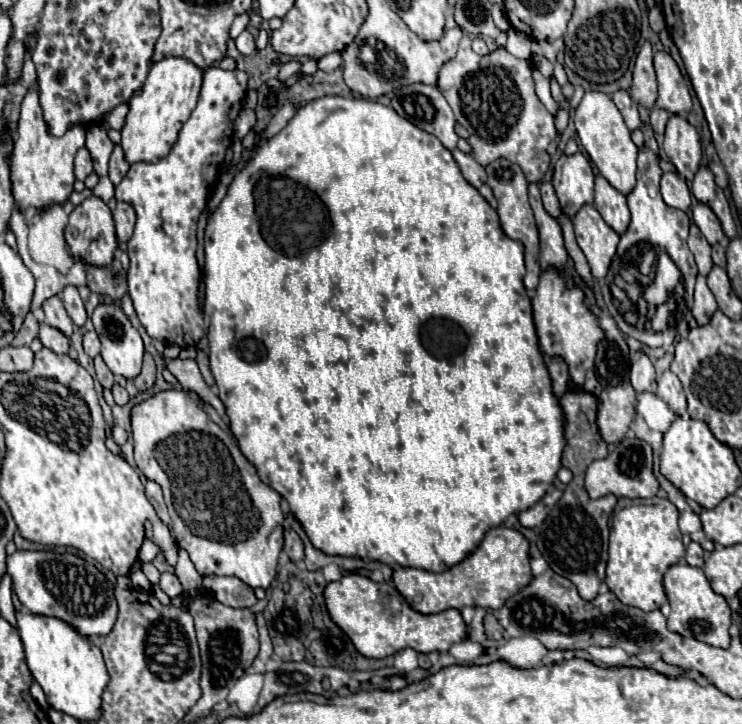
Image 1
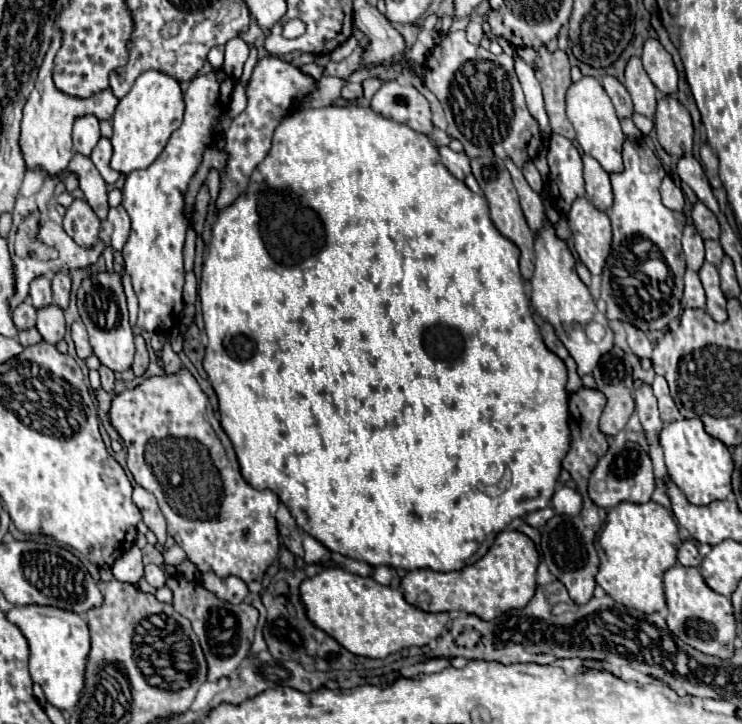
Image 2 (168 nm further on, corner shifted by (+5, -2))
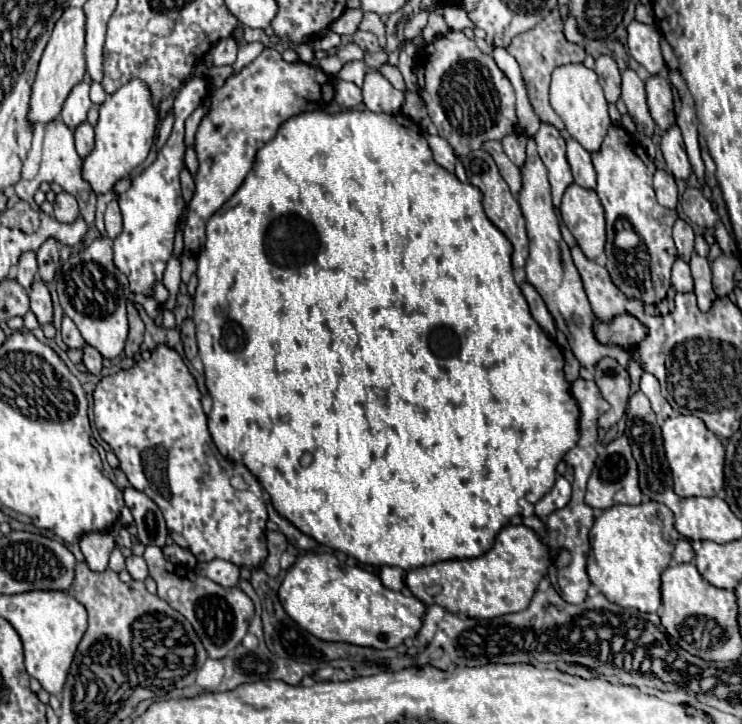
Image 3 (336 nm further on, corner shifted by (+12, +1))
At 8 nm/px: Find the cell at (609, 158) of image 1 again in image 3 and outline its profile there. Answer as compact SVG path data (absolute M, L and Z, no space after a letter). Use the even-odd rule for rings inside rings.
M582 63L578 65L562 65L552 73L550 83L550 105L560 115L560 119L566 125L566 131L588 151L596 153L600 151L602 139L606 137L610 129L610 117L608 117L608 103L604 99L602 87L598 83L598 77L592 69L586 69Z

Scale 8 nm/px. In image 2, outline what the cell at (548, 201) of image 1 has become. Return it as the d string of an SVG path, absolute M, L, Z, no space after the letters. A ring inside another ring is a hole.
M527 162L527 166L523 166L521 170L523 170L523 176L527 178L529 186L531 186L535 192L541 192L541 188L543 188L543 180L541 180L539 170L533 166L533 162Z

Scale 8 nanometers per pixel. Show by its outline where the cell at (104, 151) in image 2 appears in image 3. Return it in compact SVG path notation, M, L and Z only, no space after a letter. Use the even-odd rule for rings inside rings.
M86 121L80 127L76 127L74 131L74 139L76 139L76 151L78 155L84 159L90 155L90 151L94 149L94 127Z

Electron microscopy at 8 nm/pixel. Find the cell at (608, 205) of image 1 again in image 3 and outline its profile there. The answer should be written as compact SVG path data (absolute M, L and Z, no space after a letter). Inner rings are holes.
M574 139L566 141L566 157L572 167L574 183L584 187L584 189L596 189L596 171L592 165L592 155Z

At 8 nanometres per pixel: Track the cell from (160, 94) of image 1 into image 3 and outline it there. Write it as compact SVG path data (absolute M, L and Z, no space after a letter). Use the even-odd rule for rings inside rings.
M132 79L130 83L120 87L120 91L108 95L108 99L100 105L100 119L94 127L96 145L82 165L82 175L92 185L96 195L108 193L118 179L126 177L134 167L146 161L156 141L158 123L160 111L154 105L150 87L142 79Z

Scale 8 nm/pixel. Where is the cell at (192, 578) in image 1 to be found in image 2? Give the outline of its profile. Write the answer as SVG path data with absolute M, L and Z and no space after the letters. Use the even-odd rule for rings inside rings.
M177 544L171 546L169 550L164 550L163 557L165 563L174 567L177 567L181 562L183 562L183 560L187 558L185 552L183 552L183 549Z

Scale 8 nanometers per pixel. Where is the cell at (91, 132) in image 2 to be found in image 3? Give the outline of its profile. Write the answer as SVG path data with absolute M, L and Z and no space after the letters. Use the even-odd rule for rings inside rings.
M80 83L72 89L72 93L68 95L64 107L62 107L62 121L66 123L68 129L76 129L80 123L86 121L86 115L88 115L88 109L92 107L92 101L88 97L88 91L90 91L90 85L88 83Z

